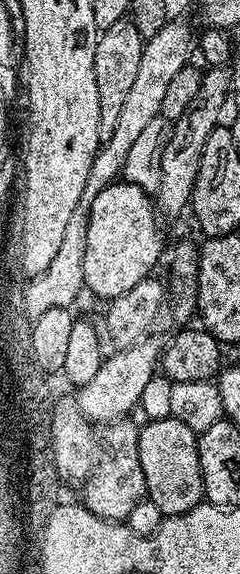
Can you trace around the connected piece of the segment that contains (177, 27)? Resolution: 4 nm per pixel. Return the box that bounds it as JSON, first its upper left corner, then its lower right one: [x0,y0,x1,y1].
[21,19,193,320]

